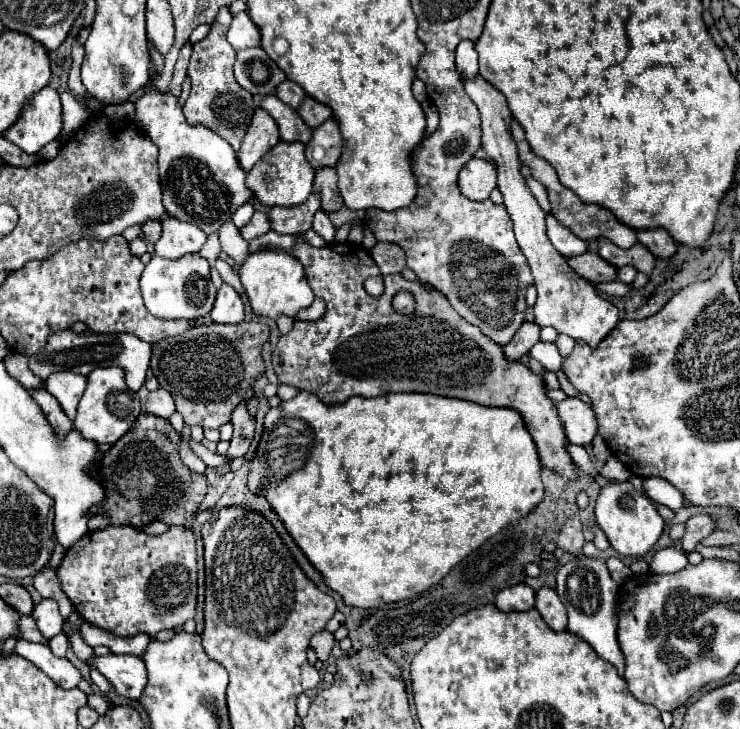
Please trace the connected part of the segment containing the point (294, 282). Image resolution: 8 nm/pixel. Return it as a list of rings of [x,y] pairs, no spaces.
[[[282,249],[256,251],[242,263],[238,275],[246,289],[250,305],[252,305],[254,313],[258,313],[258,315],[276,319],[278,315],[284,313],[284,315],[294,317],[298,313],[298,309],[310,307],[310,303],[314,301],[314,293],[304,275],[304,267],[288,251],[282,251]]]

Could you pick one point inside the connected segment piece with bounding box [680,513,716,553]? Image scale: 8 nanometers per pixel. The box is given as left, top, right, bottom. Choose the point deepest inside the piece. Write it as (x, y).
(700, 526)

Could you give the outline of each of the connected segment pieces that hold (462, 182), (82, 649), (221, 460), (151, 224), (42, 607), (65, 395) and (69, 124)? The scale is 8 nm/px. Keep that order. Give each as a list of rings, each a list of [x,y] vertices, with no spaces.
[[[470,159],[458,175],[458,187],[472,201],[486,201],[496,187],[496,167],[486,159]]]
[[[66,627],[66,631],[70,633],[70,639],[72,639],[72,649],[74,649],[76,657],[78,657],[78,659],[82,659],[84,663],[92,665],[92,659],[94,659],[94,651],[92,651],[92,647],[88,647],[88,645],[84,645],[84,643],[82,643],[80,633],[74,633],[74,631],[70,631],[68,627]]]
[[[190,441],[192,449],[196,449],[196,453],[202,455],[202,461],[208,465],[208,467],[222,467],[222,465],[230,465],[230,459],[226,455],[212,455],[202,443],[196,443],[196,441]]]
[[[146,221],[142,225],[142,233],[144,233],[144,239],[150,241],[150,243],[156,243],[160,239],[160,233],[162,233],[162,227],[160,227],[160,221]]]
[[[42,599],[42,601],[34,607],[34,611],[32,611],[32,619],[36,621],[38,631],[40,631],[46,639],[52,639],[54,635],[62,633],[64,619],[60,617],[58,605],[56,605],[52,599]]]
[[[58,371],[46,379],[46,389],[58,399],[68,419],[74,421],[78,401],[86,389],[86,377],[80,377],[72,371]]]
[[[62,93],[60,101],[62,101],[62,113],[64,113],[64,131],[62,131],[62,135],[78,131],[80,123],[84,123],[84,119],[86,119],[86,107],[76,103],[76,97],[72,93]]]

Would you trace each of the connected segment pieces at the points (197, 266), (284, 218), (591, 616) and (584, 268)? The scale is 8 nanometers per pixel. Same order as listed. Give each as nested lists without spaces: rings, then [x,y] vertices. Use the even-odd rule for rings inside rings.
[[[188,253],[180,259],[152,257],[140,279],[146,309],[160,319],[198,319],[210,313],[216,297],[216,287],[210,281],[210,265],[198,253]]]
[[[312,193],[302,205],[272,207],[268,211],[268,219],[276,233],[298,235],[298,233],[306,233],[312,227],[312,219],[318,209],[320,209],[320,195]]]
[[[592,557],[574,559],[556,573],[556,583],[558,583],[556,593],[568,611],[568,631],[572,631],[574,635],[580,635],[580,639],[590,643],[592,649],[602,659],[610,661],[618,669],[618,673],[624,675],[626,663],[616,639],[616,627],[618,627],[616,611],[618,611],[620,585],[612,581],[606,569],[606,563]]]
[[[584,253],[578,255],[576,259],[568,259],[570,267],[584,279],[588,279],[590,283],[598,285],[598,283],[612,283],[618,279],[618,271],[616,267],[612,267],[610,263],[606,263],[604,259],[600,259],[598,253]]]

